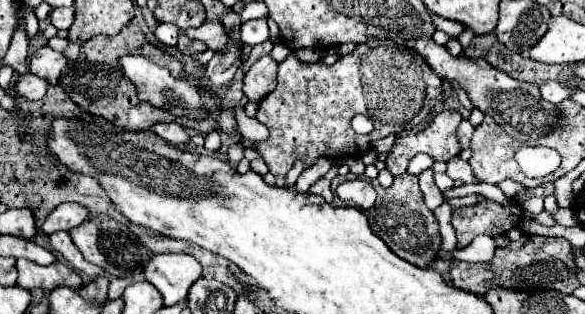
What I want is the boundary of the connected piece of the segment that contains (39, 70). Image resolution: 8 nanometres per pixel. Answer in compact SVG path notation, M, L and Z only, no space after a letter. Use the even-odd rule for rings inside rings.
M46 45L46 47L38 49L38 51L32 55L30 73L48 79L50 85L56 85L56 81L60 79L62 71L64 71L68 65L70 65L70 61L66 59L64 53L54 51L52 47Z

